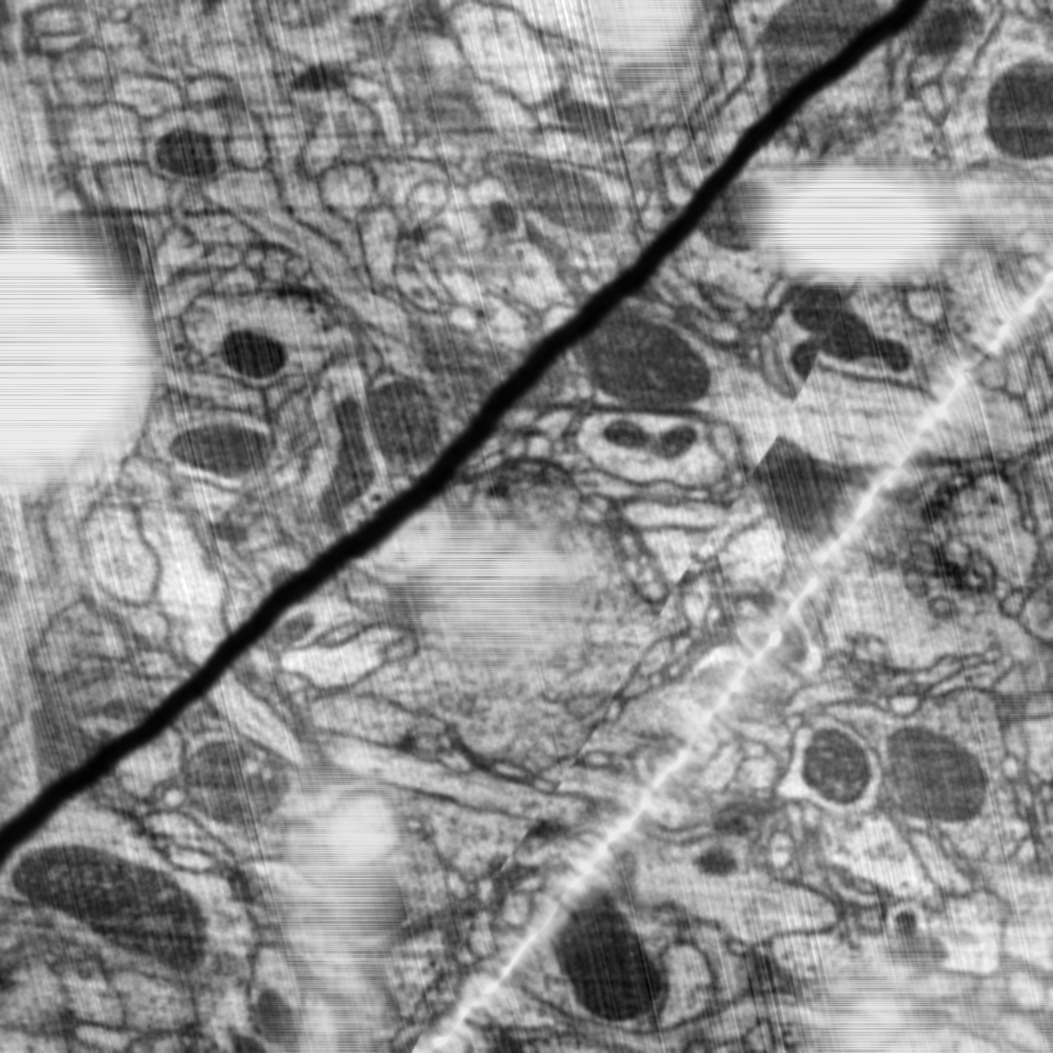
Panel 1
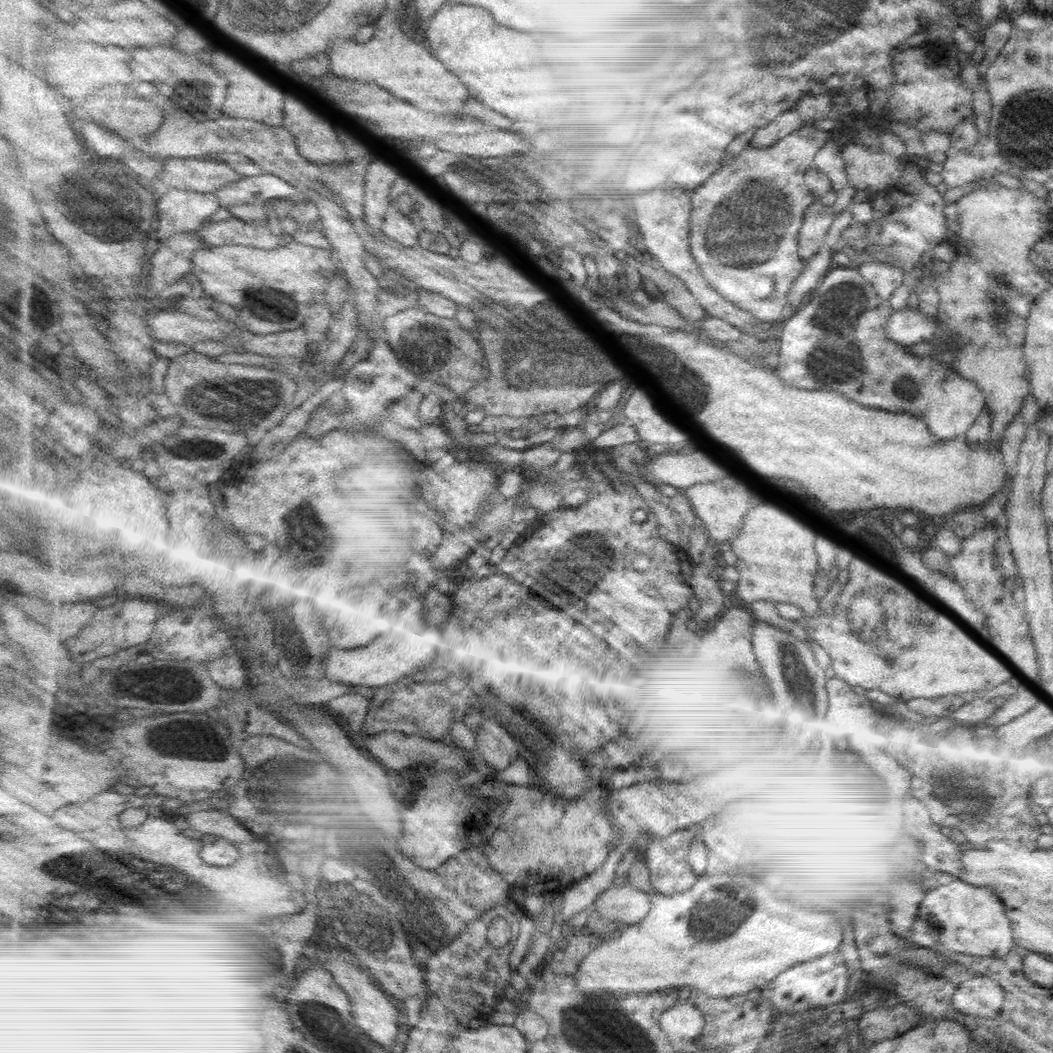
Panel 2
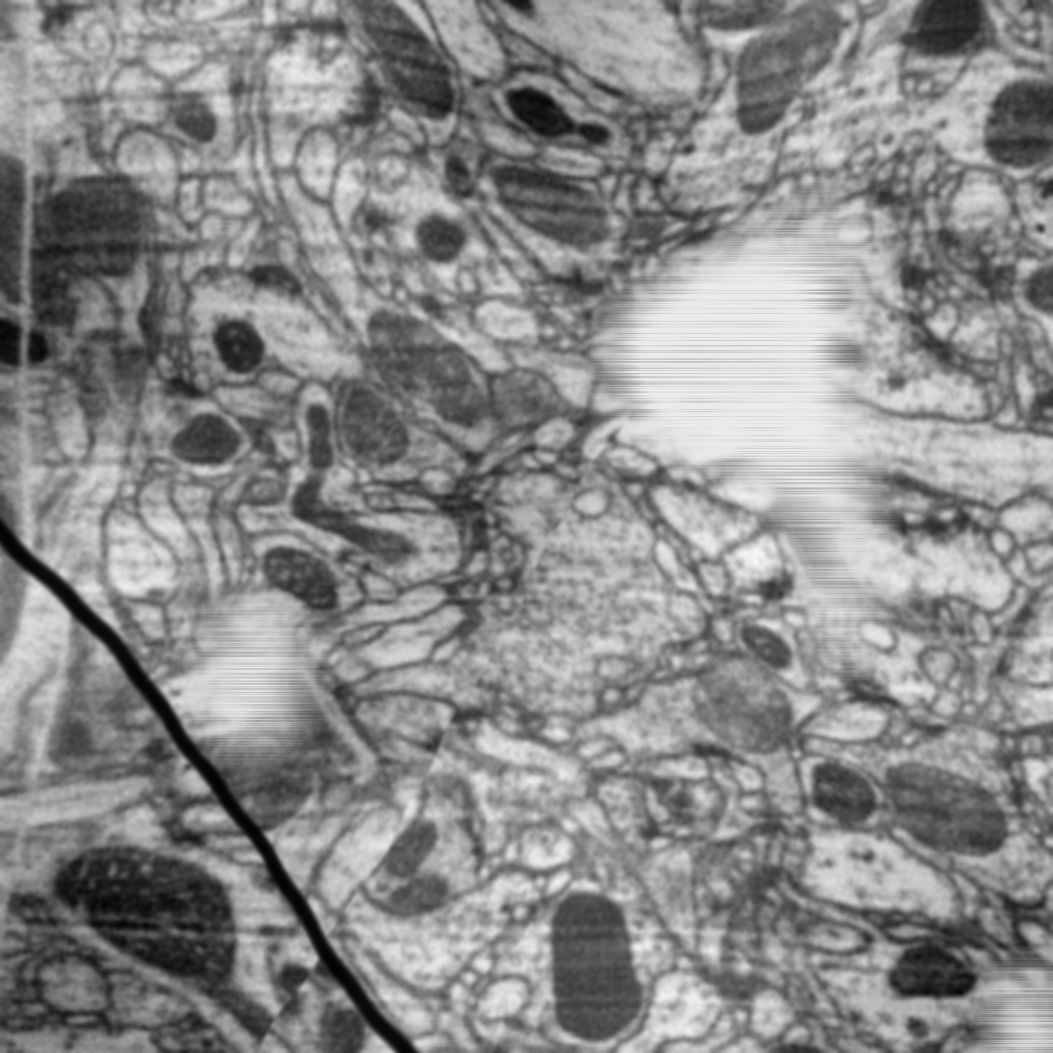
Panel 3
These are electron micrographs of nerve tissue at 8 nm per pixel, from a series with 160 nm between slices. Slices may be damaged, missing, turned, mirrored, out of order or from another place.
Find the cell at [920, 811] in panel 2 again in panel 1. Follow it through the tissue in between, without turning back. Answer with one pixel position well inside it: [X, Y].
[951, 879]

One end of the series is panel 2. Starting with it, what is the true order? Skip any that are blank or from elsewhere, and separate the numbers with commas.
2, 1, 3

